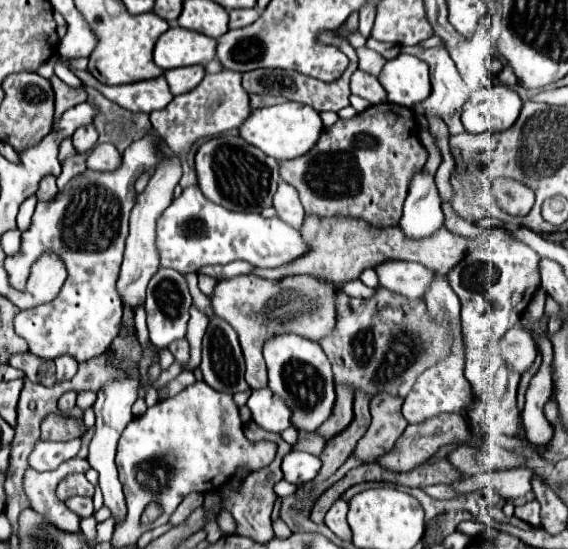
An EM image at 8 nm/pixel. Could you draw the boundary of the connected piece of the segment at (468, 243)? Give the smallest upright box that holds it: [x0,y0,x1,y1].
[253,217,477,283]

